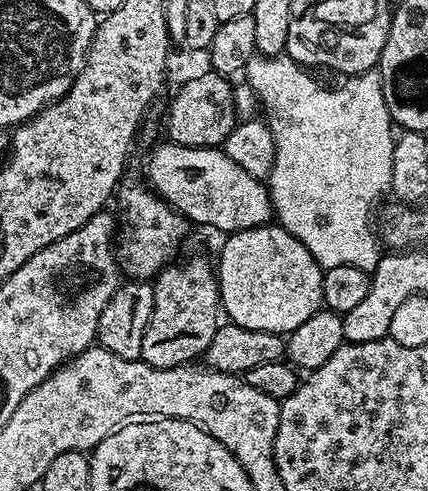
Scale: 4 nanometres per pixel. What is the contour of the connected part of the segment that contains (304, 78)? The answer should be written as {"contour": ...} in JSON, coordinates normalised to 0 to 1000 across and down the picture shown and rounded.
{"contour":[[[598,110],[586,116],[586,124],[582,124],[572,141],[572,169],[596,185],[596,196],[610,214],[612,234],[624,246],[643,291],[643,320],[638,322],[638,338],[629,360],[629,397],[638,440],[647,450],[650,462],[664,464],[675,477],[685,477],[685,485],[694,485],[694,493],[703,493],[703,501],[713,501],[713,509],[722,509],[722,517],[731,517],[731,525],[743,534],[748,546],[762,550],[778,542],[834,542],[846,554],[864,558],[876,552],[890,519],[890,497],[881,487],[881,464],[871,448],[867,456],[867,430],[874,428],[876,413],[895,397],[904,399],[914,389],[911,350],[918,346],[918,305],[928,283],[925,271],[914,271],[918,246],[909,224],[900,216],[900,191],[890,175],[890,159],[883,145],[876,143],[841,147],[836,155],[808,157],[799,165],[804,171],[794,179],[752,179],[724,153],[734,155],[710,132],[692,130],[668,110],[659,114],[610,114]]]}

